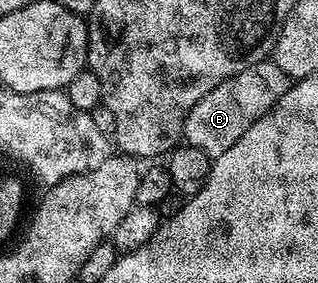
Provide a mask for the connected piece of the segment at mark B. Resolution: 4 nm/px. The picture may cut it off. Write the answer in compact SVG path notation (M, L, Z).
M270 58L240 70L240 74L232 74L232 78L220 82L216 90L208 90L208 94L204 94L204 98L192 106L182 127L185 143L196 146L196 150L204 150L204 154L211 158L224 154L224 150L233 146L240 139L240 134L252 126L252 122L264 118L264 114L268 114L268 110L272 110L272 106L284 98L291 83L290 77Z

